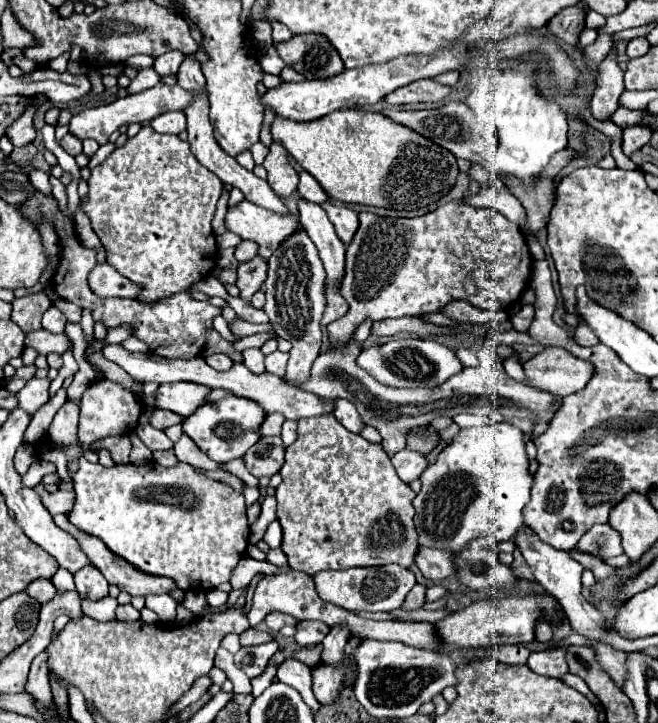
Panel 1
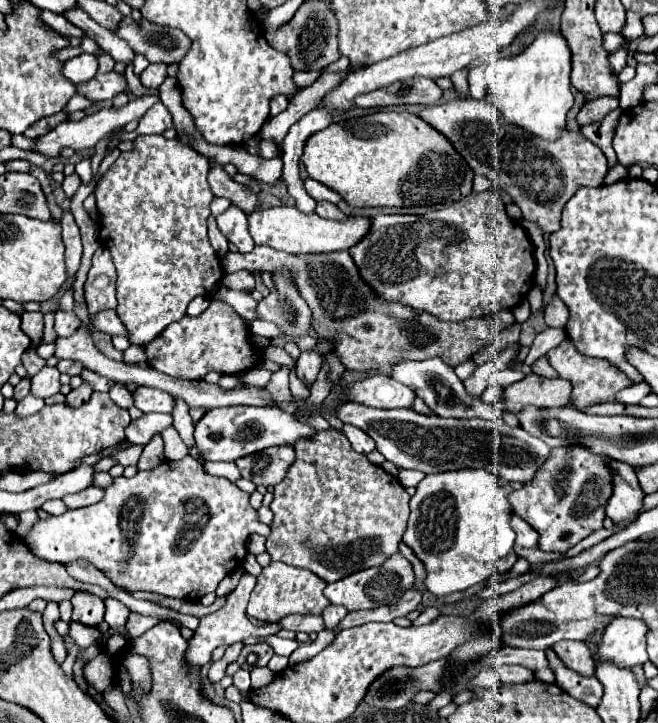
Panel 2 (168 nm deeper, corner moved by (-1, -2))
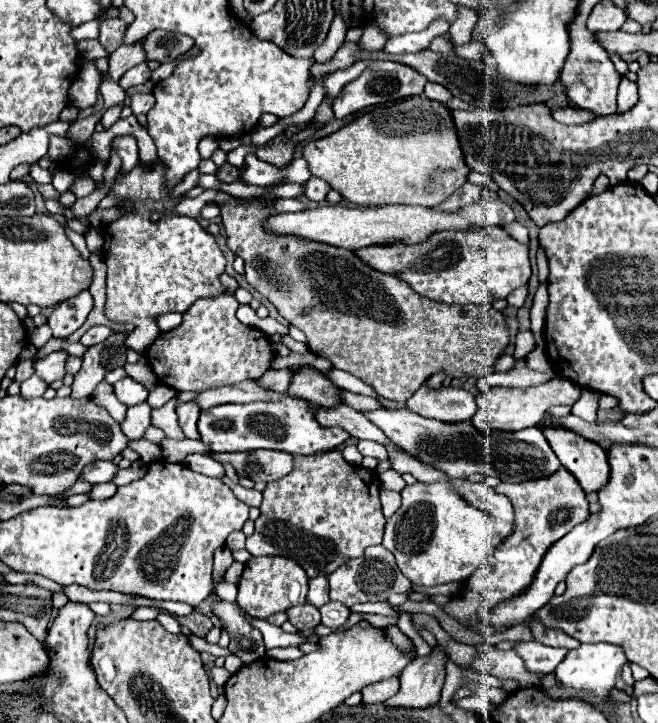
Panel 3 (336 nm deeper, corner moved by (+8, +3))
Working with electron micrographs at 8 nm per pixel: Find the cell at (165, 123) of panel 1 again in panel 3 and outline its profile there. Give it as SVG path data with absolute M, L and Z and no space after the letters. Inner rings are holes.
M135 92L131 94L131 108L133 108L133 114L147 114L155 104L155 98L153 94L145 94L145 92Z

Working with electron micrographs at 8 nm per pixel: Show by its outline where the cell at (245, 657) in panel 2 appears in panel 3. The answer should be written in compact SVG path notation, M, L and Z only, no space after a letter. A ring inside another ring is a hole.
M217 600L211 604L211 612L223 622L223 630L229 632L231 636L229 650L235 656L239 656L245 664L265 656L265 644L261 632L247 622L247 618L239 612L235 604Z

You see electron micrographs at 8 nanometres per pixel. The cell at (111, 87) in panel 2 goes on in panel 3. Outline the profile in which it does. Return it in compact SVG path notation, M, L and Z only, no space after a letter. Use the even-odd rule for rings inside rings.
M139 40L139 44L129 44L129 46L121 46L119 50L115 50L109 58L109 78L111 80L119 80L129 68L143 64L145 52L143 52L143 40Z

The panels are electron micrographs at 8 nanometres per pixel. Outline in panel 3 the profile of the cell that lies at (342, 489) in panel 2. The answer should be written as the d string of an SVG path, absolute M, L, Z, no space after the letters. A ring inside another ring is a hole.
M329 450L313 456L295 456L295 468L287 476L269 482L263 492L261 514L255 520L255 532L247 538L245 550L251 556L287 556L295 560L309 578L317 574L331 574L335 568L345 564L349 558L363 554L367 546L381 544L385 518L379 502L379 480L371 470L361 466L351 466L343 460L339 450Z

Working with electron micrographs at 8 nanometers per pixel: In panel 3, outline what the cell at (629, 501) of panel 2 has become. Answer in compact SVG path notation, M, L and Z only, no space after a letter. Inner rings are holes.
M547 416L543 418L539 428L561 464L575 476L575 480L585 492L597 492L601 486L607 484L607 454L599 444L583 438L569 428L555 424Z

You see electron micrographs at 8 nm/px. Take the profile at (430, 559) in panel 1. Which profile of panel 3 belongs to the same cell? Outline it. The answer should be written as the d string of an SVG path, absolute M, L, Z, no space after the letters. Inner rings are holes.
M327 602L325 606L319 608L321 612L321 624L323 626L331 626L331 628L337 628L341 624L347 622L349 618L349 608L345 604L339 604L339 602Z

